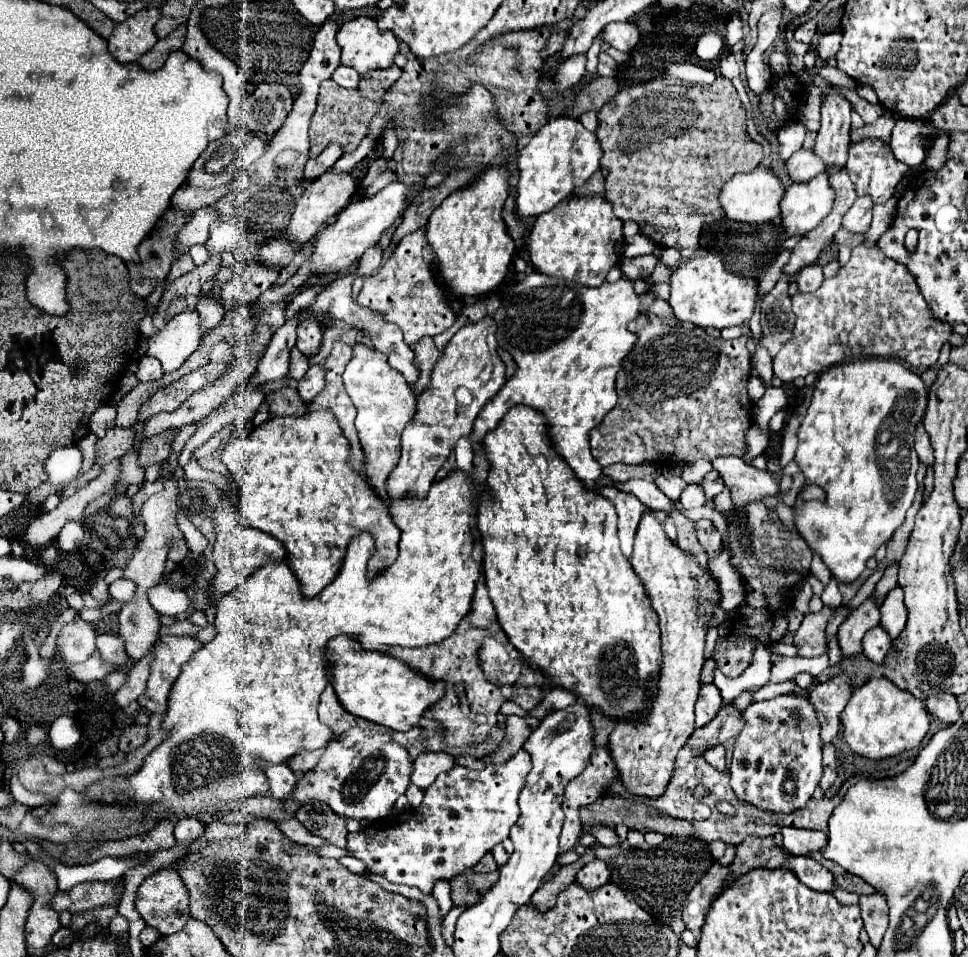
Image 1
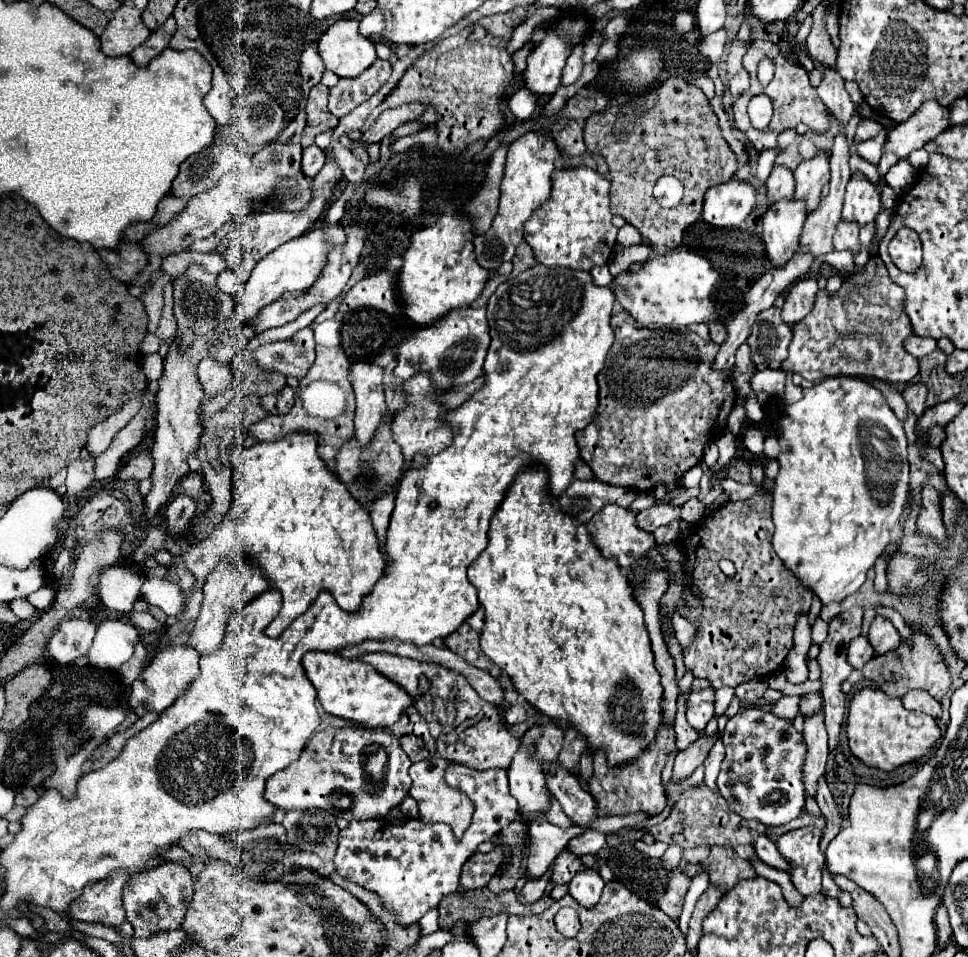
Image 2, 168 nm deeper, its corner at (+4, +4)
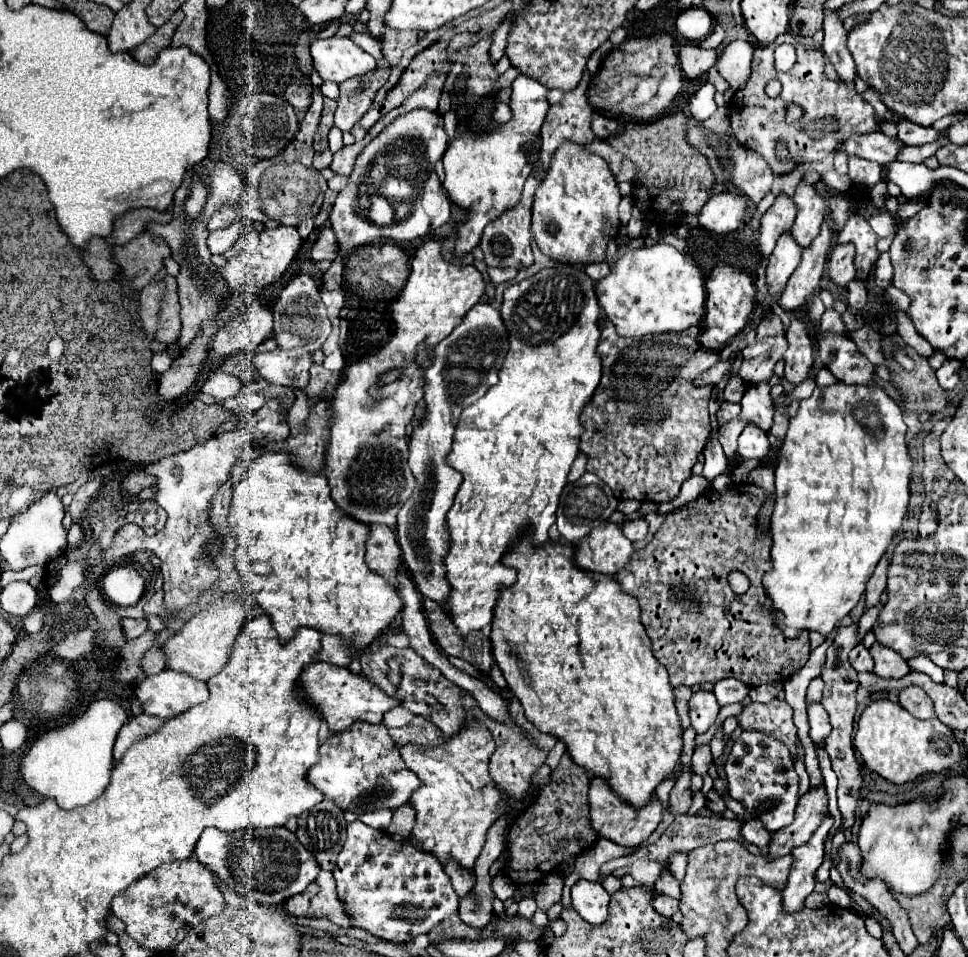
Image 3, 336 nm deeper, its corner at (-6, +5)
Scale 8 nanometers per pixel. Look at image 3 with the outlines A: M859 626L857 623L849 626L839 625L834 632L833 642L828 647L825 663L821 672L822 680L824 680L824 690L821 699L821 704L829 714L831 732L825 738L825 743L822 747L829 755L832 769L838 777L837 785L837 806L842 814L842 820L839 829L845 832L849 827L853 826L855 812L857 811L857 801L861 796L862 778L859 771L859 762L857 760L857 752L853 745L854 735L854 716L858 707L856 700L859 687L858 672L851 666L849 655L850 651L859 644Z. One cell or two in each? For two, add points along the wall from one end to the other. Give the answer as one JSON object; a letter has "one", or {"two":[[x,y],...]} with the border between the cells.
{"A":"one"}

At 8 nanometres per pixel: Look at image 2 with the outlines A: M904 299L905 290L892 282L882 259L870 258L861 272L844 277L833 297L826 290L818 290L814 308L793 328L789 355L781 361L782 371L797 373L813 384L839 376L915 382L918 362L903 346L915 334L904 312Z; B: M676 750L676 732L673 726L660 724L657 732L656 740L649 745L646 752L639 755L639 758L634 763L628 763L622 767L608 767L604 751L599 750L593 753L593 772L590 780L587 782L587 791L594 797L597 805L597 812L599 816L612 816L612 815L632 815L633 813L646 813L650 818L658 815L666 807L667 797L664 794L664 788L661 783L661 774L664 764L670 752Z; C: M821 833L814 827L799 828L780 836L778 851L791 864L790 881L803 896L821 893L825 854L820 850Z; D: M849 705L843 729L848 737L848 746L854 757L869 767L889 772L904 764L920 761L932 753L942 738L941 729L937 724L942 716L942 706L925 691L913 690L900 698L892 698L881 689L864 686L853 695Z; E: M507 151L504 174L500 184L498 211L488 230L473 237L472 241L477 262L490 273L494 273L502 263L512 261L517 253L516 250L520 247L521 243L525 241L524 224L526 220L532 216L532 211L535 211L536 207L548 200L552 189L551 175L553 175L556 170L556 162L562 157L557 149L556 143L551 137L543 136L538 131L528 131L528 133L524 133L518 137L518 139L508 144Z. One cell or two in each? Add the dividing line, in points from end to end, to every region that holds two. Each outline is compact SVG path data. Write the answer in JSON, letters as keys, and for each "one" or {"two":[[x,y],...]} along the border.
{"A":"one","B":"one","C":"one","D":{"two":[[900,698],[901,703],[906,708],[929,714],[937,721]]},"E":"one"}

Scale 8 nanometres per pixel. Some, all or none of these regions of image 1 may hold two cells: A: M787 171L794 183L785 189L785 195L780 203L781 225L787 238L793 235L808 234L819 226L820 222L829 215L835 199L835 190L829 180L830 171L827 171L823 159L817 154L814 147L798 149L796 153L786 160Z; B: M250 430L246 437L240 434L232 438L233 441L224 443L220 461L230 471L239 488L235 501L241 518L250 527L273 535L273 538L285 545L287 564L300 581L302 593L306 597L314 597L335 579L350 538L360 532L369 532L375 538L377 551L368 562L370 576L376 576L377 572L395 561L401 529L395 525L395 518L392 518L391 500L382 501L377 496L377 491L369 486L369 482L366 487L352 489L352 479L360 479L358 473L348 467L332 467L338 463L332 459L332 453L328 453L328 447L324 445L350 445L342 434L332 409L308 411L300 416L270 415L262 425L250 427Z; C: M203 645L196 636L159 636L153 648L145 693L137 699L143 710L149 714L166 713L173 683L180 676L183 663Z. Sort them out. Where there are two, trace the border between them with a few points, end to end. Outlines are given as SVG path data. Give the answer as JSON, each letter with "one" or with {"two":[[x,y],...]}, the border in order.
{"A":{"two":[[826,171],[820,172],[807,181],[794,182]]},"B":"one","C":"one"}

